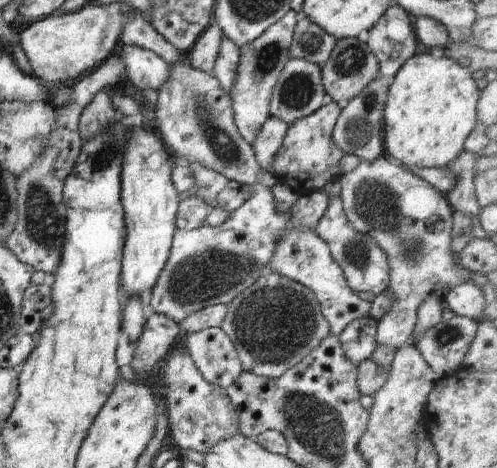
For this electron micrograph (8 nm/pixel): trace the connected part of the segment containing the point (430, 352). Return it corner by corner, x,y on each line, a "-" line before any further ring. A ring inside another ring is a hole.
458,315
448,322
440,321
430,330
414,334
415,347
440,378
449,376
462,366
463,358
474,340
477,323

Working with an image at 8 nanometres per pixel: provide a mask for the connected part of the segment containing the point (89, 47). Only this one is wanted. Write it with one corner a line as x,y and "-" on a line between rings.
91,1
80,10
48,15
22,30
21,46
32,67
32,76
45,85
62,84
82,72
94,70
114,52
125,20
131,15
130,5
99,4

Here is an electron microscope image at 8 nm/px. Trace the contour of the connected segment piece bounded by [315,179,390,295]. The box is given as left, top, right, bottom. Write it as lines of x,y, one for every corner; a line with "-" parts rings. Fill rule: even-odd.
338,179
326,182
324,189
329,198
328,206
317,224
315,233
326,241
333,259
342,268
348,286
354,292
372,292
375,295
386,292
390,272
387,256
371,236
354,230
350,224
339,197
341,186

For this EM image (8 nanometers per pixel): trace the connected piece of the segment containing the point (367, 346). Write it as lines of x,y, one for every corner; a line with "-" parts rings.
368,316
354,319
339,334
337,339
341,342
342,350
350,362
358,366
371,358
379,345
375,339
376,331
377,321

